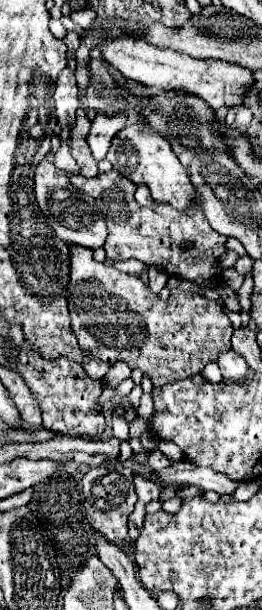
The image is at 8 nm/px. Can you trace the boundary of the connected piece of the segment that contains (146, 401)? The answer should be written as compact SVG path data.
M144 392L144 394L142 394L140 408L138 408L136 412L138 412L138 416L144 418L144 420L150 418L150 414L152 414L152 394L150 394L150 392Z

